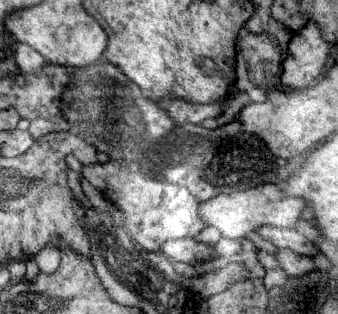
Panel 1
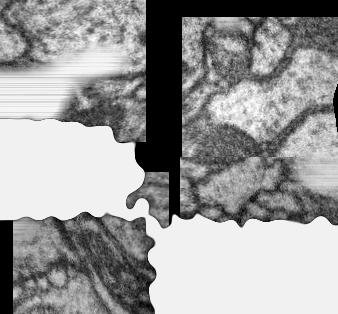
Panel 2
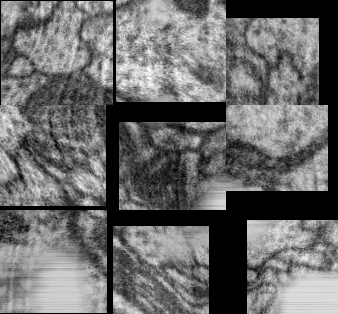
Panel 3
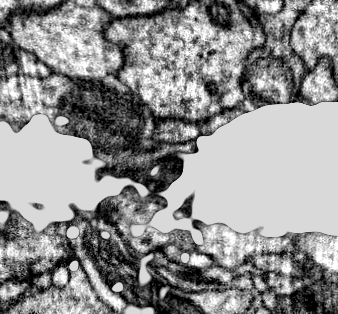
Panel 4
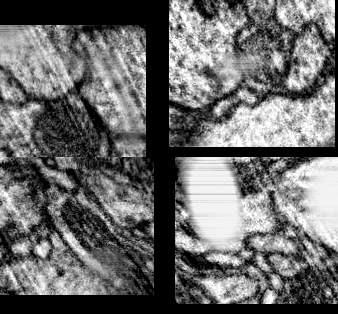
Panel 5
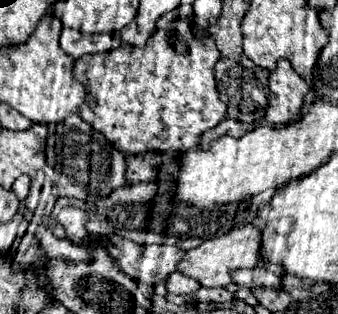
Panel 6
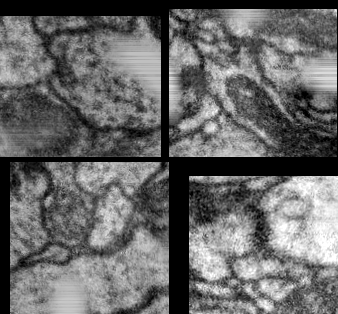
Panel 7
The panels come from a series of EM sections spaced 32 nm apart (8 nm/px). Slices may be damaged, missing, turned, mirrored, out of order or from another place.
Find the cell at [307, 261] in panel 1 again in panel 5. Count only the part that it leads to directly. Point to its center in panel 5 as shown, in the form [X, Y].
[289, 267]

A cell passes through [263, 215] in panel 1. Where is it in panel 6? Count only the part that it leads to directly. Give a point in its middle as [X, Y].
[212, 261]

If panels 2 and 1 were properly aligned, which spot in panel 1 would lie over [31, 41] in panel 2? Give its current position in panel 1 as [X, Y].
[109, 35]

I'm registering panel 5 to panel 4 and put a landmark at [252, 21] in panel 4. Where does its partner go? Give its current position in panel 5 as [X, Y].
[236, 5]

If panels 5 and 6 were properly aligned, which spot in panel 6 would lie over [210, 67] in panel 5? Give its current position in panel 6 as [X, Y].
[190, 102]

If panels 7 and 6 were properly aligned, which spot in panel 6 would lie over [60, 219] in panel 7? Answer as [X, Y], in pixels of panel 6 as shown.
[234, 90]

